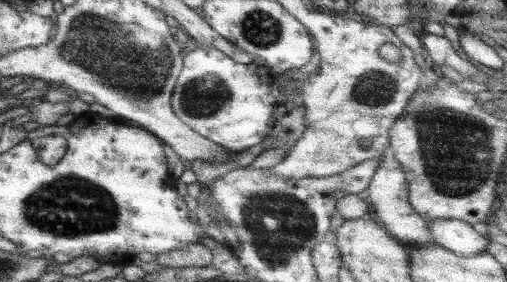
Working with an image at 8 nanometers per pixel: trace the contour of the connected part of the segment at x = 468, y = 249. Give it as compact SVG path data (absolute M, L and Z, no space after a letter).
M437 219L427 221L427 232L436 245L454 256L469 257L486 250L488 240L477 234L479 228L460 220Z

